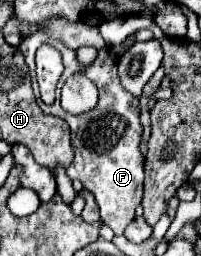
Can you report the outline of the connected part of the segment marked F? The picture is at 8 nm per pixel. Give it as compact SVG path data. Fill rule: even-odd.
M45 31L43 33L35 33L33 37L21 41L19 49L25 55L25 61L27 61L29 71L31 71L31 83L37 105L45 114L63 117L69 123L69 127L71 127L71 143L73 143L75 159L73 159L71 167L67 169L67 177L69 179L79 179L83 183L83 187L89 193L93 193L93 197L95 197L95 201L99 205L99 211L101 211L101 221L105 225L109 225L115 235L123 235L125 227L135 217L137 205L141 203L141 195L143 195L143 157L141 157L141 151L139 151L139 141L141 141L139 99L129 95L129 91L125 91L121 87L117 65L115 65L117 57L111 55L109 49L101 49L99 51L99 57L97 57L95 65L85 69L85 75L99 87L99 103L95 105L95 109L91 109L91 111L87 111L83 115L71 115L71 113L65 113L61 109L60 97L63 81L69 75L79 71L79 63L77 63L75 51L65 47L65 43L61 43L59 39L51 39L49 35L45 35ZM47 41L55 49L61 51L63 65L65 65L65 73L61 75L61 81L57 84L57 97L53 105L45 105L40 99L40 90L35 72L35 53Z

